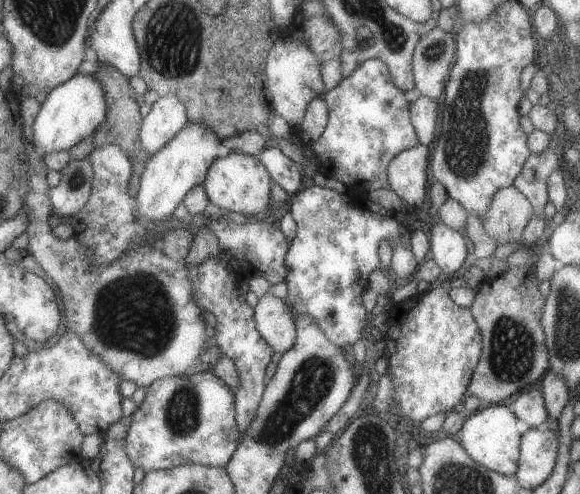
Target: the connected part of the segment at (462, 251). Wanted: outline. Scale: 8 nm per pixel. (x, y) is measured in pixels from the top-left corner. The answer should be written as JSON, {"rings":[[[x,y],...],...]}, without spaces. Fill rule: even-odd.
{"rings":[[[436,220],[429,237],[428,254],[444,274],[457,271],[470,252],[470,244],[457,230],[446,227]]]}

